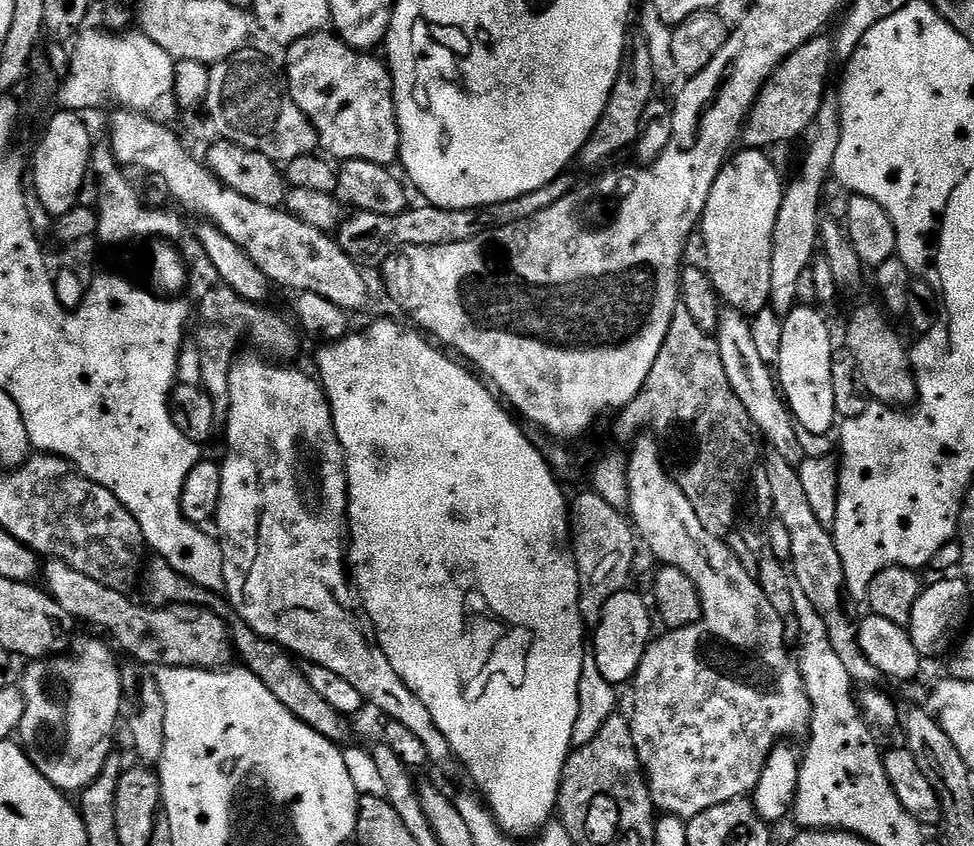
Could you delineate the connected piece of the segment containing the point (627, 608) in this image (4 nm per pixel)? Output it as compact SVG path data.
M625 590L608 599L602 618L594 628L596 645L593 648L591 645L590 652L596 658L596 665L602 678L606 678L606 682L610 682L613 686L621 686L620 684L626 683L627 680L629 683L635 677L644 651L654 636L652 633L654 616L650 611L649 601L647 599L644 601L638 593L632 591Z

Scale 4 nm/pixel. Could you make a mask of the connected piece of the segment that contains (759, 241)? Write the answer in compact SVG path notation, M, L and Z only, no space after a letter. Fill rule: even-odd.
M740 150L740 153L738 152L721 168L710 190L706 210L700 217L698 232L704 235L705 262L703 263L706 265L706 271L717 296L727 307L733 308L736 312L755 314L769 307L772 298L770 266L772 265L774 222L778 222L778 210L782 206L786 184L785 181L780 181L779 170L764 157L767 155L763 151Z

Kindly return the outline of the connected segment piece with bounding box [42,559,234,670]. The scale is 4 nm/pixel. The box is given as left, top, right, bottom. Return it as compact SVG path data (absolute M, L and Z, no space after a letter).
M49 559L45 564L48 565L42 568L43 587L49 596L55 598L58 606L62 606L66 615L73 621L97 624L102 631L109 632L111 643L121 653L129 652L136 659L133 661L161 668L220 670L229 663L228 659L233 659L230 629L224 619L212 611L191 604L167 608L147 607L140 602L132 604L131 595L110 590L110 586L94 582L94 578L86 578L86 574L74 570L66 562Z

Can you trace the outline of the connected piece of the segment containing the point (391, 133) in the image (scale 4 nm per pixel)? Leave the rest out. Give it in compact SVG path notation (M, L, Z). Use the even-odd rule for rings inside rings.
M328 30L315 32L306 38L302 38L298 42L287 45L286 52L288 52L288 80L286 76L286 91L298 106L298 110L302 110L302 114L306 114L308 121L316 128L319 147L321 149L325 148L323 151L336 162L361 160L362 162L374 162L375 164L385 166L395 165L400 154L400 127L396 121L396 99L392 93L392 73L389 72L387 63L385 63L383 59L375 60L375 58L372 57L375 55L369 54L367 51L357 51L357 49L351 48L345 40L340 39L339 36Z

